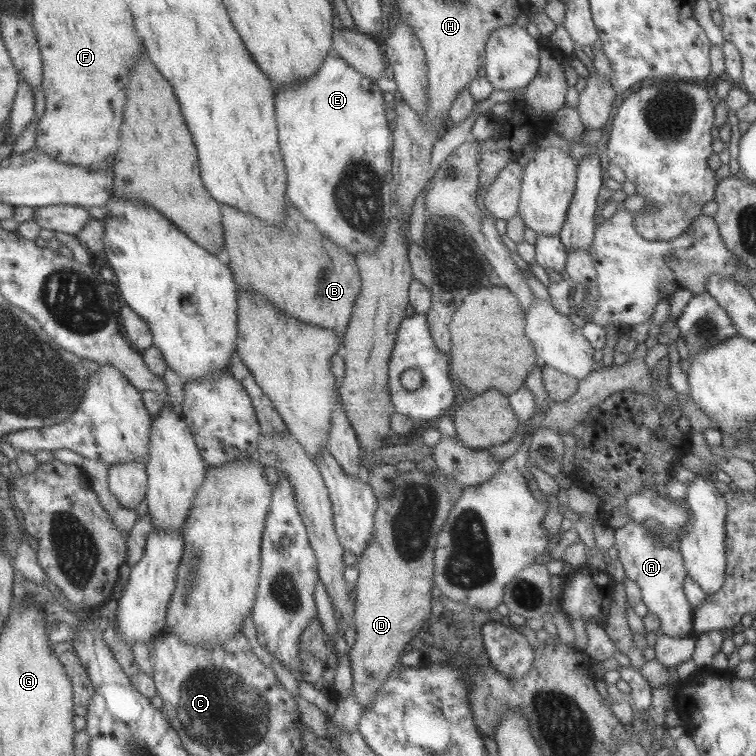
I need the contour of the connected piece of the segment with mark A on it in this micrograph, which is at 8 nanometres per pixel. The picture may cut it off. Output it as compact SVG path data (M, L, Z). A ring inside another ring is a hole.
M626 522L614 530L614 545L611 551L619 559L624 576L637 584L642 602L649 613L657 616L659 632L672 637L689 637L692 630L694 604L687 602L683 593L686 570L679 551L667 547L663 540L651 536L644 522Z

